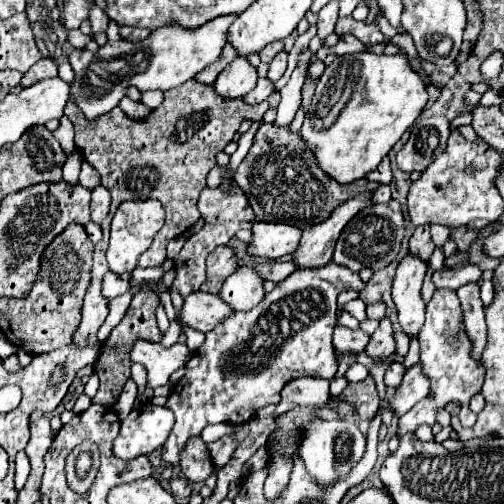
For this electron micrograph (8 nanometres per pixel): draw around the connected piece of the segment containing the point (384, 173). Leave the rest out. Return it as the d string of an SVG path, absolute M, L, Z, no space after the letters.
M385 157L385 159L379 163L379 167L367 175L367 179L371 179L371 181L379 181L379 183L389 183L389 181L391 181L389 157Z

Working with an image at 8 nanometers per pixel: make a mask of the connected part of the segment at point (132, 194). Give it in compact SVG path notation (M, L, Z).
M195 79L187 81L181 87L165 91L163 103L153 109L153 113L147 119L129 119L123 115L119 107L111 109L111 113L105 113L103 117L97 117L95 121L87 121L83 113L79 113L79 107L75 101L69 101L65 107L65 115L75 125L75 145L83 151L83 157L87 163L91 163L99 175L101 183L111 191L111 211L107 219L101 223L103 227L103 239L95 245L93 255L93 271L91 271L91 283L85 295L83 303L83 321L73 337L75 343L85 345L97 343L97 329L103 325L107 317L107 305L109 299L101 293L103 287L103 275L109 273L109 265L105 259L105 249L109 241L109 227L111 217L117 211L117 207L127 199L157 199L165 207L167 219L161 231L155 235L155 241L139 257L139 267L153 267L165 261L165 245L169 239L175 239L189 231L195 221L201 217L197 209L197 197L201 189L205 187L207 173L215 167L215 153L221 151L239 129L239 123L243 119L259 121L267 109L275 109L279 105L279 91L275 91L271 97L267 97L261 103L249 105L243 99L227 101L227 97L215 95L213 85L203 85Z

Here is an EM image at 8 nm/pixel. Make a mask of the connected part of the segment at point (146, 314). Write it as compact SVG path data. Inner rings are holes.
M145 291L145 293L137 293L123 317L123 321L111 331L109 339L101 345L101 355L97 359L97 367L95 367L95 373L99 375L99 381L101 381L101 387L97 391L97 395L93 397L93 403L99 403L103 407L111 407L115 397L121 393L125 381L129 379L129 367L131 367L131 361L129 361L129 349L131 345L137 341L137 339L147 339L147 341L161 341L161 331L157 329L157 319L155 319L155 311L159 307L159 295L157 293L151 293L151 291Z

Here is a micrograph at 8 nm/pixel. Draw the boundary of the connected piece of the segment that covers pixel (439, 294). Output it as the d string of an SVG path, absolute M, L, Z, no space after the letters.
M437 289L435 291L435 295L429 301L427 311L425 311L425 323L423 323L423 329L419 333L419 345L421 345L421 363L425 367L425 373L431 379L431 391L433 391L435 399L431 401L427 397L427 399L419 401L403 417L399 417L399 435L413 433L423 423L433 425L435 423L435 411L443 409L445 403L449 403L449 401L461 403L461 425L473 427L477 415L469 411L467 403L475 393L481 391L485 371L483 371L483 365L475 363L469 355L471 353L471 341L465 333L463 313L461 313L461 305L459 305L455 291L451 291L451 289Z

